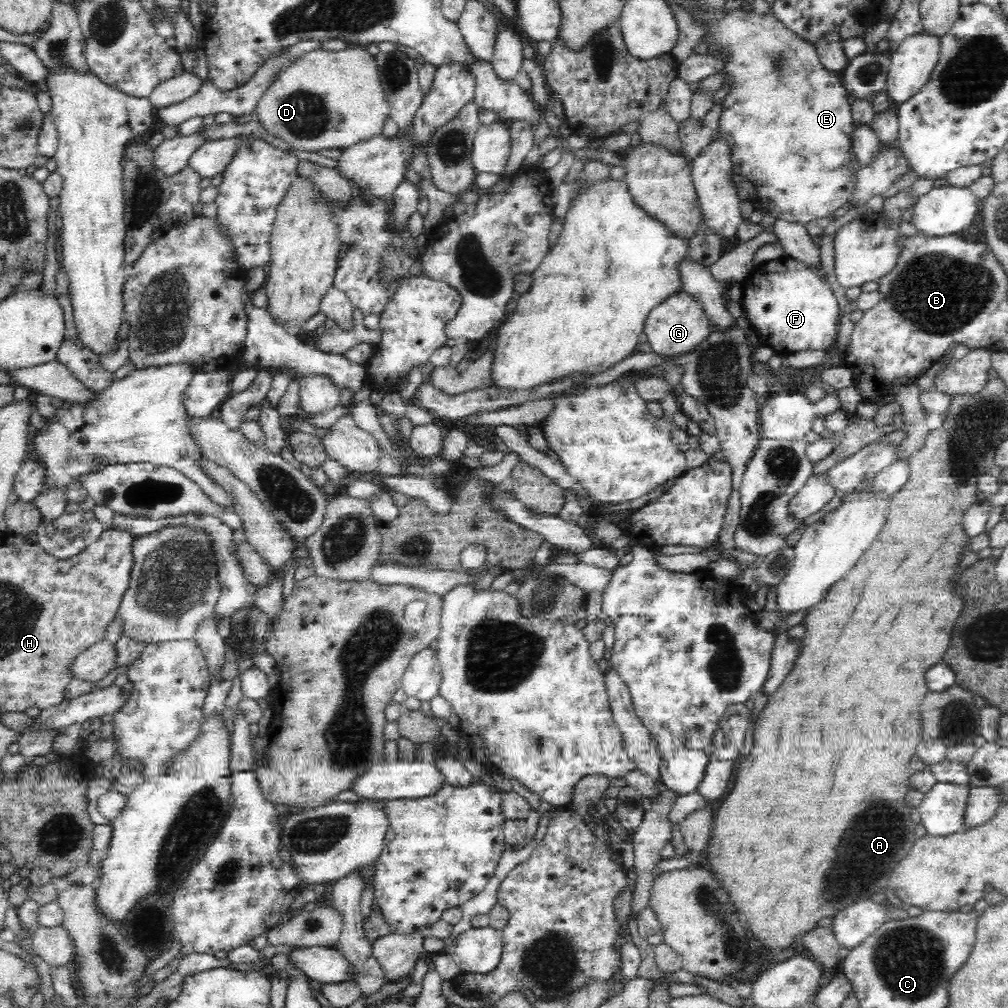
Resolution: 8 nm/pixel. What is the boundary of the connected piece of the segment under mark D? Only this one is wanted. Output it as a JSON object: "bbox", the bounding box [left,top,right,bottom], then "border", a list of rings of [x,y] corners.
{"bbox":[255,45,390,152],"border":[[[348,45],[344,50],[314,50],[302,54],[286,66],[280,67],[266,90],[260,95],[255,108],[255,118],[263,128],[276,138],[282,138],[295,152],[345,149],[372,135],[380,134],[390,109],[383,93],[375,57],[365,46]]]}

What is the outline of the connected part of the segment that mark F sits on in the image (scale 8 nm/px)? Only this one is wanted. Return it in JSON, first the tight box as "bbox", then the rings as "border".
{"bbox":[740,254,840,354],"border":[[[783,254],[762,265],[754,266],[752,272],[740,283],[742,310],[750,328],[758,334],[759,344],[769,346],[778,354],[801,350],[832,350],[837,343],[840,311],[838,301],[830,285],[820,272],[808,268],[803,262]]]}

